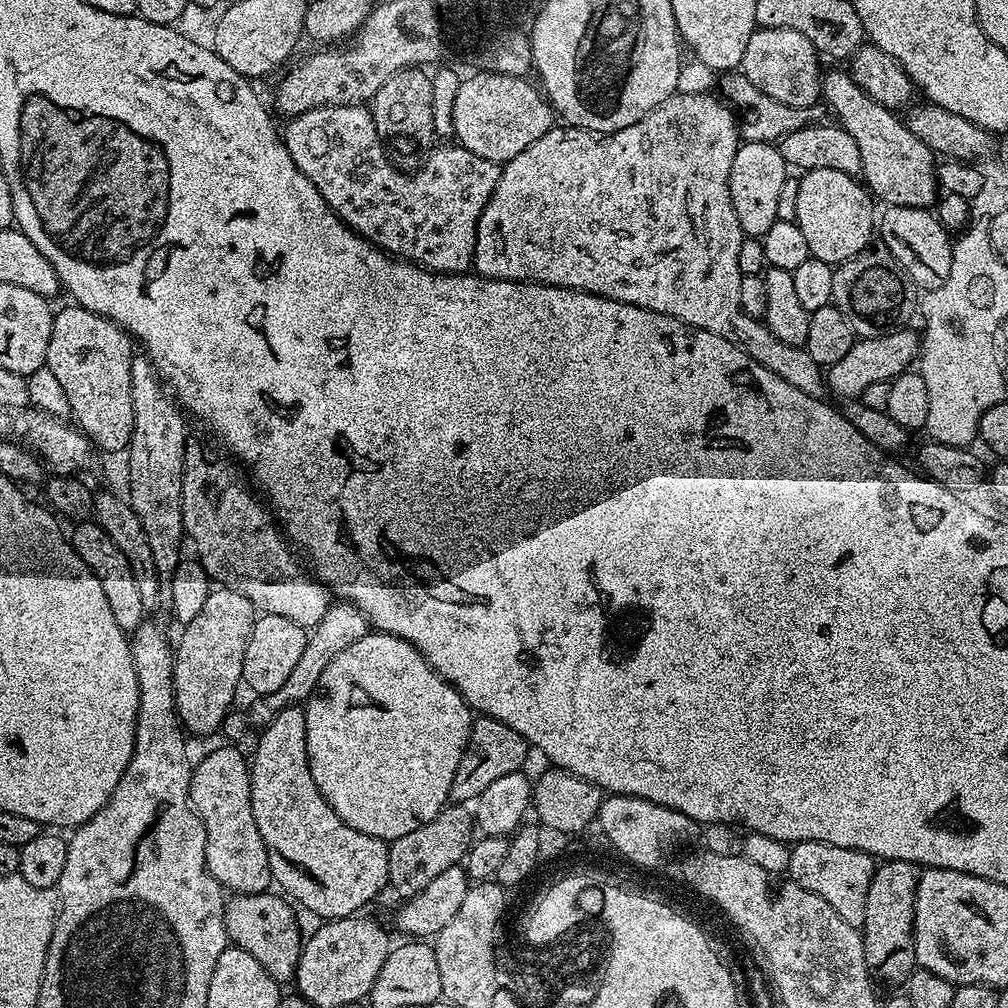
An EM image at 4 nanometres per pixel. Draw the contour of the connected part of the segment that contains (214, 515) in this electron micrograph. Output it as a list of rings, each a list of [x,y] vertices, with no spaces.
[[[194,442],[187,445],[181,496],[187,539],[192,539],[195,555],[217,585],[246,594],[257,613],[278,614],[278,618],[290,618],[290,622],[298,622],[298,626],[311,630],[326,614],[330,603],[329,589],[315,575],[309,574],[303,563],[300,565],[292,557],[293,549],[274,523],[273,513],[263,499],[260,501],[252,496],[250,489],[244,488],[236,473],[237,465],[232,464],[211,460]]]

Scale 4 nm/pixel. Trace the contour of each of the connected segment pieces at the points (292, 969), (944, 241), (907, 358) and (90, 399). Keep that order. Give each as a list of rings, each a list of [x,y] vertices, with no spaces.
[[[269,890],[233,895],[224,910],[224,926],[229,941],[235,947],[246,950],[246,954],[254,954],[254,958],[262,962],[262,966],[276,981],[285,982],[284,980],[291,981],[296,975],[302,935],[300,936],[300,924],[292,913],[293,905],[283,895],[275,896],[274,892]]]
[[[888,206],[878,216],[878,240],[894,254],[908,279],[925,293],[938,290],[950,278],[953,237],[935,211],[914,206]]]
[[[905,326],[899,330],[885,332],[883,336],[866,336],[857,339],[850,350],[838,362],[830,365],[826,372],[826,384],[839,398],[858,398],[873,382],[891,382],[896,376],[909,371],[908,364],[917,359],[921,337],[911,332],[911,327]]]
[[[79,306],[64,308],[52,318],[46,367],[58,378],[69,402],[75,427],[89,437],[101,453],[123,453],[134,434],[134,405],[131,401],[133,337],[105,316]]]

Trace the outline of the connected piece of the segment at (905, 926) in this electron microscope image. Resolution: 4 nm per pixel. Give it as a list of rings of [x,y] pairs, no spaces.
[[[885,860],[877,863],[876,873],[870,882],[870,894],[866,894],[866,918],[862,935],[864,957],[868,971],[877,981],[884,984],[907,985],[909,976],[917,971],[916,963],[916,887],[920,881],[921,869],[910,862]]]

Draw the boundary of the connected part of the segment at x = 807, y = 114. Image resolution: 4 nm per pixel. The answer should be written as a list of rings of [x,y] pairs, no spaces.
[[[733,70],[721,75],[719,80],[719,95],[734,109],[741,141],[776,144],[786,138],[786,134],[794,134],[794,130],[802,130],[815,124],[823,125],[827,121],[824,119],[829,119],[829,109],[823,103],[817,102],[809,108],[786,106],[786,102],[778,102],[770,98],[770,94],[762,94],[762,90],[758,90],[754,82],[750,82],[750,78],[746,78],[739,71]]]

